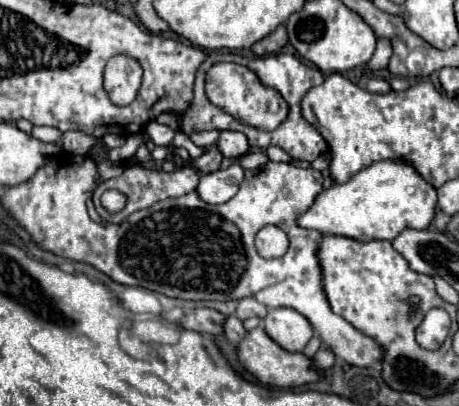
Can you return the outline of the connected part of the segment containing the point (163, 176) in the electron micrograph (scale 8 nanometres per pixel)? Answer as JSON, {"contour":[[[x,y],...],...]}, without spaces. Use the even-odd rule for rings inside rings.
{"contour":[[[129,163],[129,165],[123,169],[123,175],[119,175],[119,177],[115,177],[115,179],[109,179],[107,183],[99,185],[99,187],[93,191],[93,205],[95,205],[95,209],[97,209],[97,213],[99,213],[101,219],[105,219],[107,223],[119,223],[119,221],[123,221],[125,217],[129,217],[131,213],[135,213],[135,211],[139,211],[139,209],[147,209],[147,207],[151,207],[151,205],[157,203],[157,201],[165,201],[165,199],[171,199],[171,197],[181,197],[181,195],[187,195],[187,193],[195,191],[195,189],[197,189],[197,183],[199,183],[199,173],[197,173],[195,169],[191,169],[191,167],[183,167],[181,171],[165,173],[165,171],[151,171],[151,169],[145,169],[145,167],[141,167],[139,163]],[[105,189],[119,189],[121,193],[127,195],[127,205],[125,205],[125,209],[123,209],[119,215],[111,215],[111,213],[107,213],[107,211],[101,207],[99,197],[101,197],[101,193],[103,193]]]}

